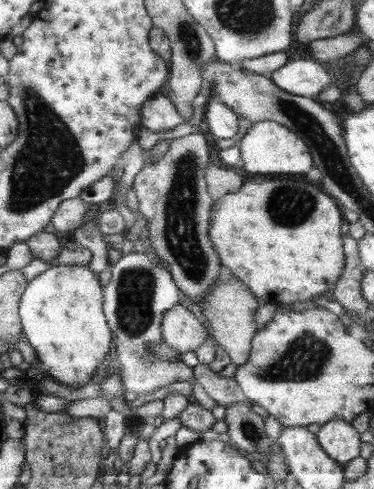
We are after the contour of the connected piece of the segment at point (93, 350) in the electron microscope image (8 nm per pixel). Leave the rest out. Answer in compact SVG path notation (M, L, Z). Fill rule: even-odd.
M85 265L52 266L28 281L20 297L18 312L22 331L27 336L27 342L35 349L39 362L24 366L25 379L36 383L46 374L55 382L73 388L83 387L92 381L92 377L111 348L112 331L103 311L103 300L103 288L99 283L99 277Z

